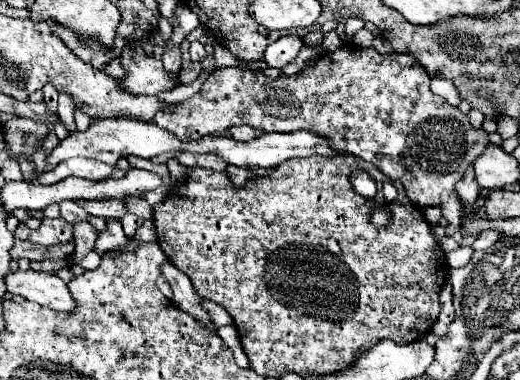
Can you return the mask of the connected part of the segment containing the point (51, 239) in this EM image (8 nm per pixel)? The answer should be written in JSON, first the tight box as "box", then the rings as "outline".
{"box":[30,218,72,246],"outline":[[[44,218],[36,230],[32,230],[30,240],[40,246],[54,246],[72,240],[72,226],[62,218]]]}

